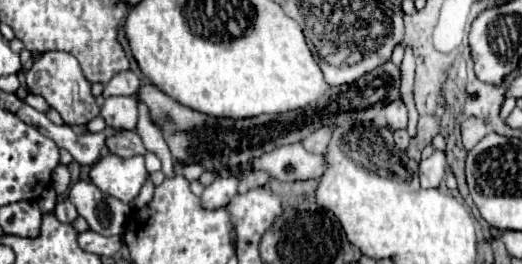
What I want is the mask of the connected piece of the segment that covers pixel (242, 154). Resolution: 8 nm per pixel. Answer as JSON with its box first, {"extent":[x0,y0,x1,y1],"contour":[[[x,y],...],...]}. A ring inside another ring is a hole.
{"extent":[133,60,401,186],"contour":[[[391,60],[377,66],[375,70],[367,72],[359,80],[343,86],[329,86],[325,92],[325,100],[321,104],[309,106],[307,110],[293,110],[287,114],[261,114],[255,118],[215,118],[201,114],[197,110],[191,110],[171,96],[163,94],[159,88],[145,84],[141,86],[133,98],[143,102],[151,112],[151,122],[161,128],[165,134],[165,142],[173,156],[173,166],[185,166],[185,164],[201,164],[205,168],[205,174],[201,176],[203,184],[209,186],[223,168],[241,166],[249,160],[255,160],[279,146],[301,142],[307,134],[313,130],[319,130],[323,126],[339,126],[347,122],[359,122],[359,120],[375,120],[379,112],[393,100],[399,98],[401,90],[401,70]]]}

